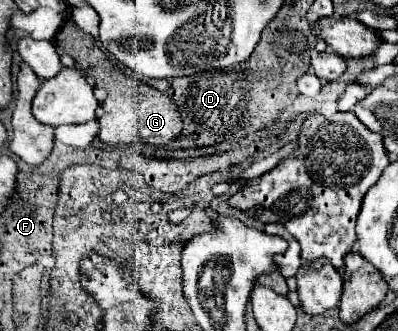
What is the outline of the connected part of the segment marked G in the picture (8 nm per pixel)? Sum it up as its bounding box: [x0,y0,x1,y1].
[55,21,181,145]

